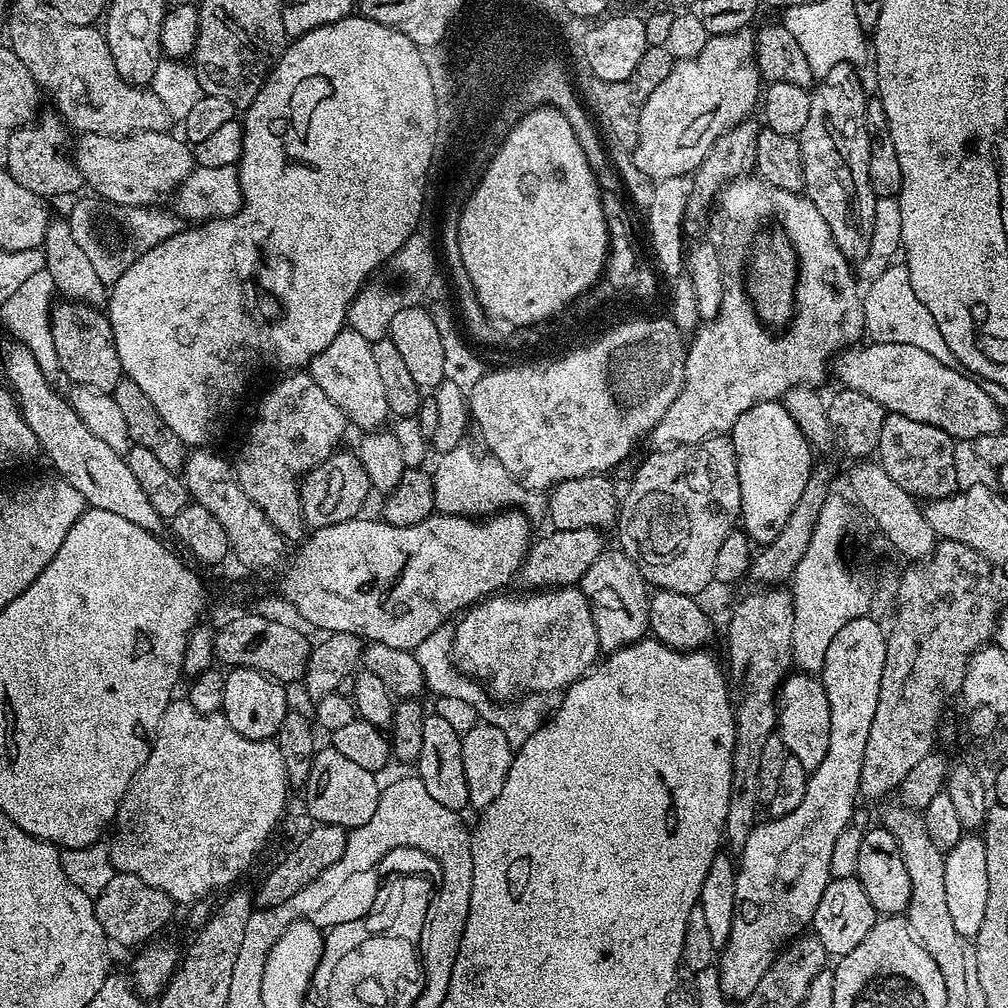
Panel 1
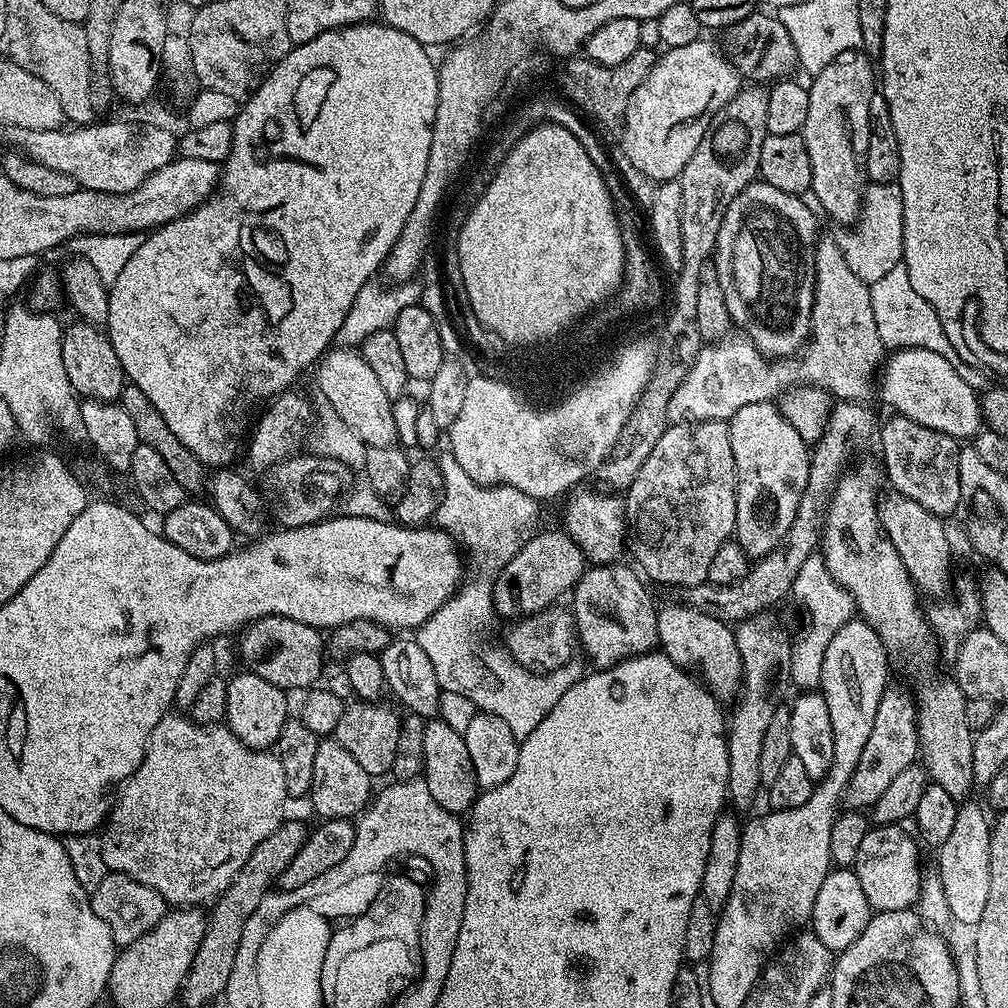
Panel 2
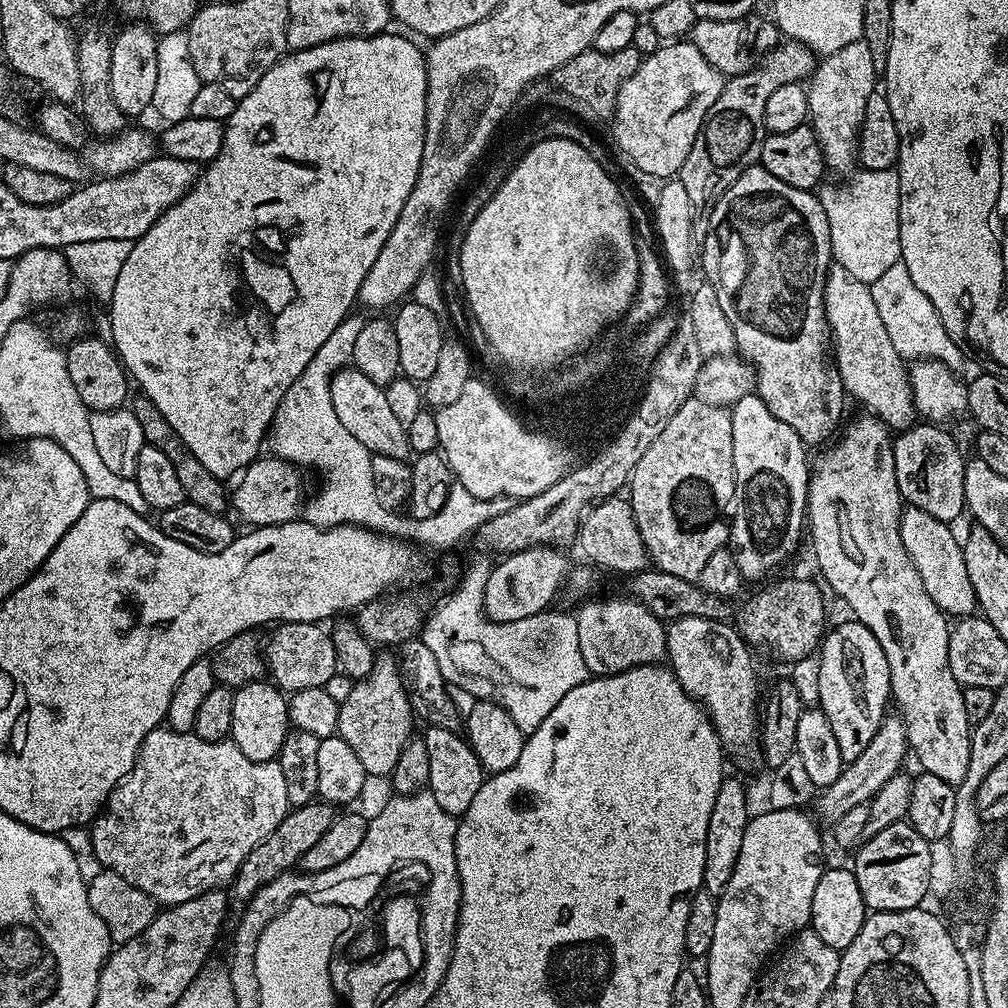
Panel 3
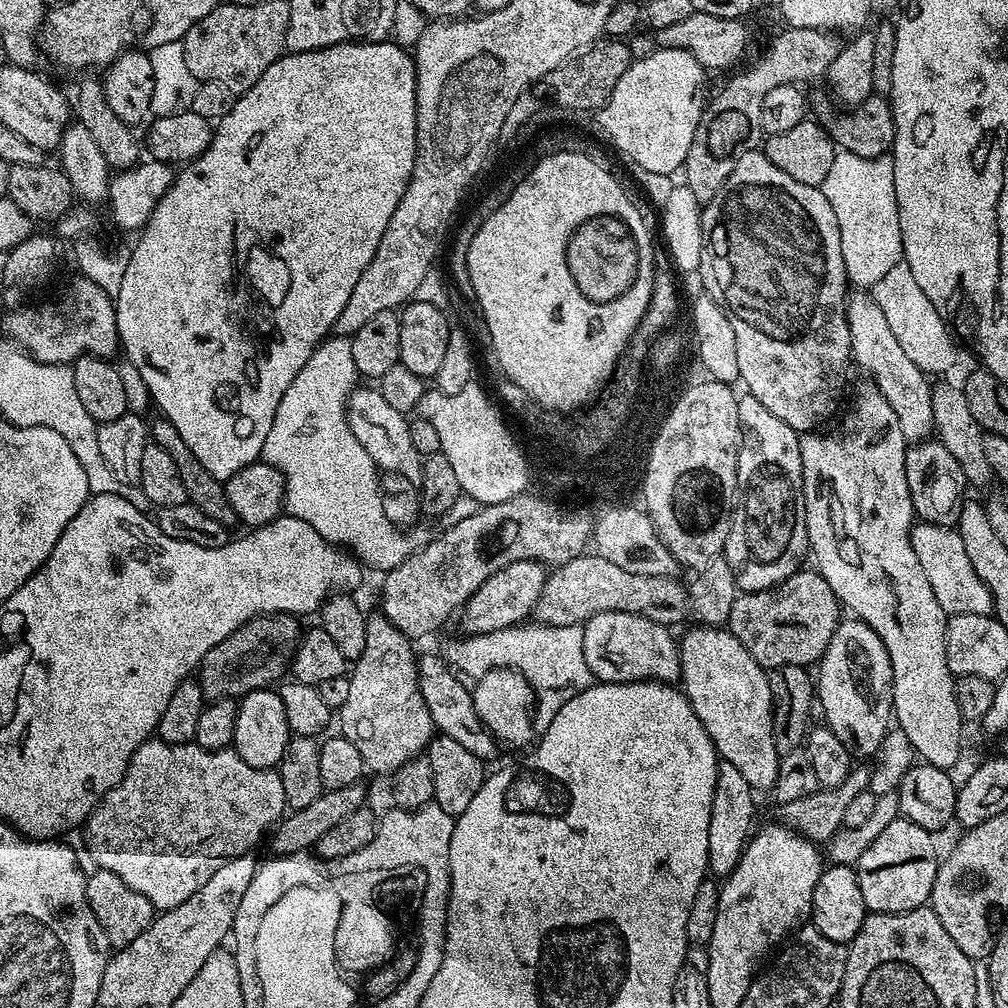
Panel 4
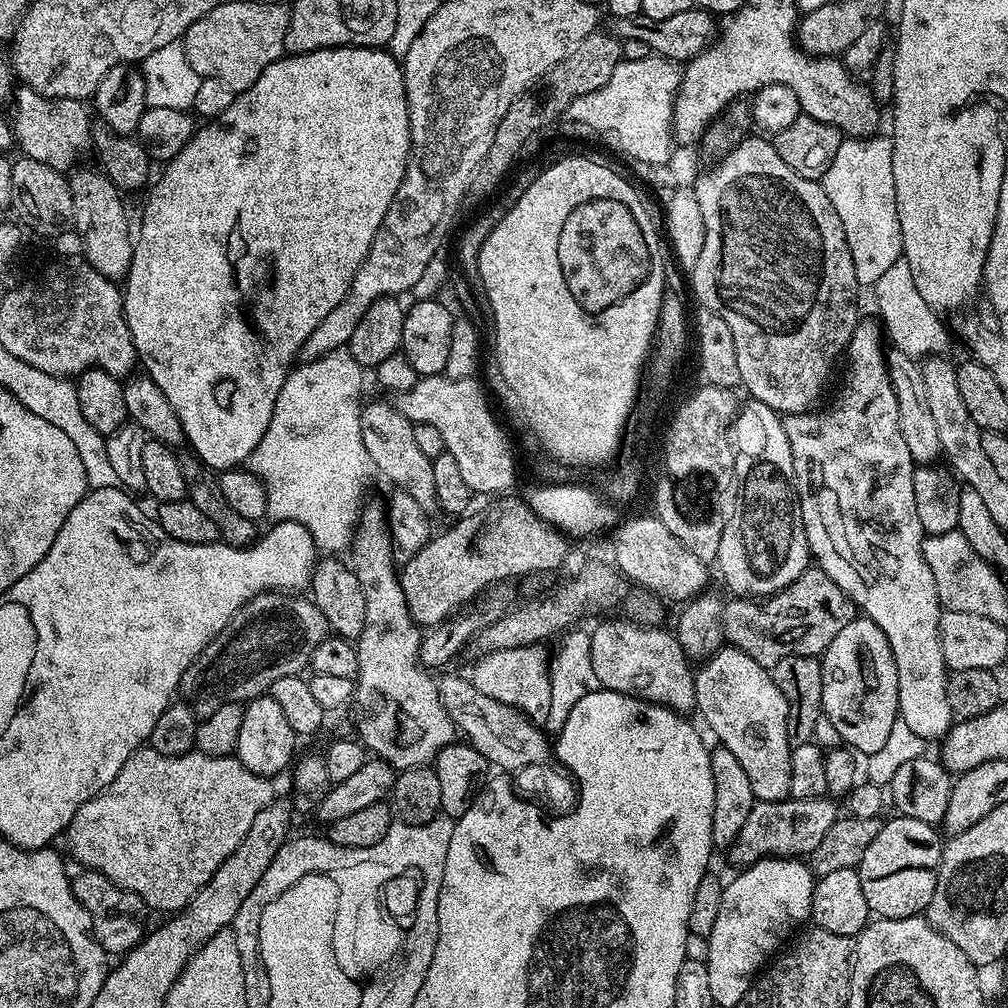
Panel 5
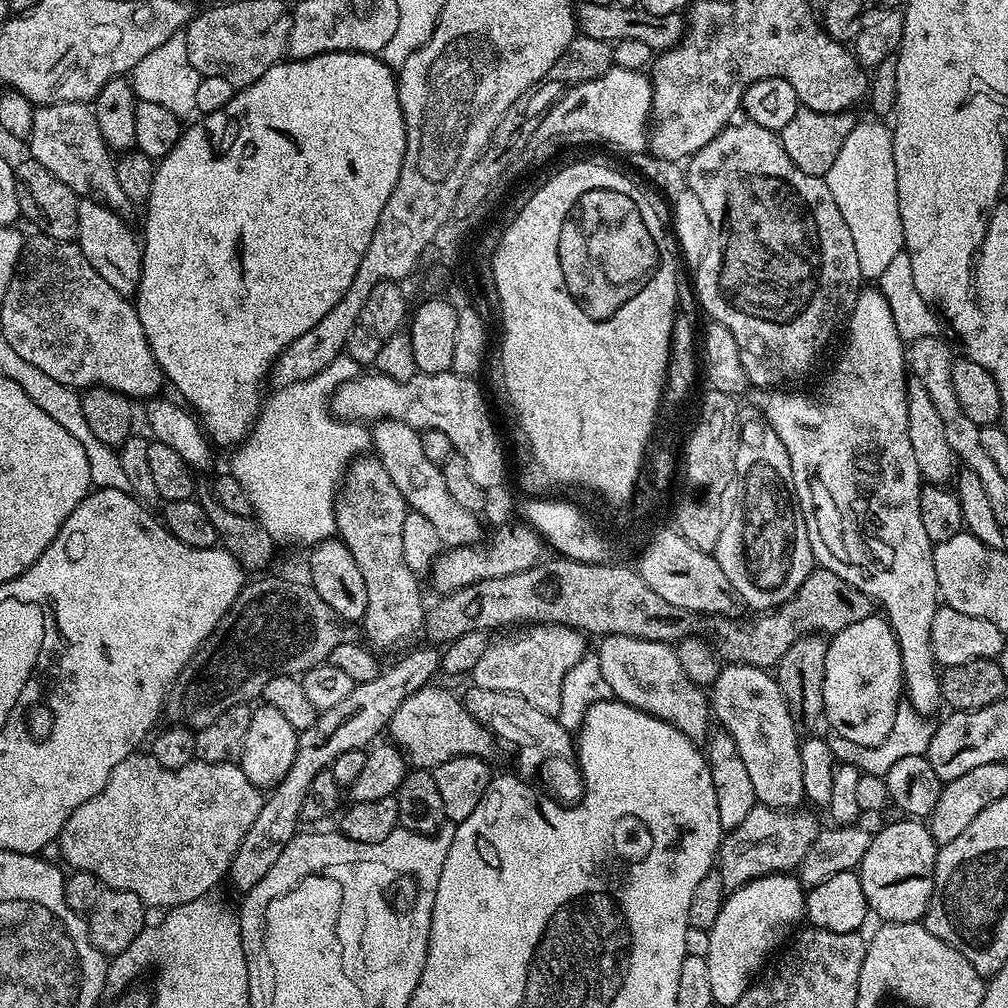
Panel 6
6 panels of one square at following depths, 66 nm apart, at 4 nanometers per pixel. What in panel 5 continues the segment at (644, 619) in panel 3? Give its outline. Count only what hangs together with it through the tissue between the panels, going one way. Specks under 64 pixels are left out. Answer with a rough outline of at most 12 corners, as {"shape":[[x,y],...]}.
{"shape":[[664,626],[590,632],[600,688],[681,714],[696,706],[687,654]]}

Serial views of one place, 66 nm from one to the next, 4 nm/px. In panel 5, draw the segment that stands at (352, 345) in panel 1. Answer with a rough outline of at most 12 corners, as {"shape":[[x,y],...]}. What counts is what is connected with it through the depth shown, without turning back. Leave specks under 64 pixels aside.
{"shape":[[391,403],[364,404],[362,442],[375,471],[437,507],[432,460]]}

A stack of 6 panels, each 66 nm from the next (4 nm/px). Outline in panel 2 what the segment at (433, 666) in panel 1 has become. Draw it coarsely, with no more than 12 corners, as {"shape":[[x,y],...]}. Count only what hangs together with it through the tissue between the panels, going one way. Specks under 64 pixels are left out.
{"shape":[[468,578],[414,639],[445,693],[536,729],[582,672],[529,672],[480,641],[494,620]]}

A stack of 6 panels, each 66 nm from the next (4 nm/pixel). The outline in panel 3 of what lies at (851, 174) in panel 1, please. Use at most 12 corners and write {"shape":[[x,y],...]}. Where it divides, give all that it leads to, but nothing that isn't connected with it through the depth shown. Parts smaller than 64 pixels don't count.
{"shape":[[863,38],[807,81],[824,163],[853,171],[878,74]]}

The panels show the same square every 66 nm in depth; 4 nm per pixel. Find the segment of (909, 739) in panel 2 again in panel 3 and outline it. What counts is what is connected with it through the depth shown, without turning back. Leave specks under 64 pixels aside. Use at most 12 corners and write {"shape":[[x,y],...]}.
{"shape":[[885,715],[870,746],[815,797],[815,815],[834,822],[905,767],[903,720]]}

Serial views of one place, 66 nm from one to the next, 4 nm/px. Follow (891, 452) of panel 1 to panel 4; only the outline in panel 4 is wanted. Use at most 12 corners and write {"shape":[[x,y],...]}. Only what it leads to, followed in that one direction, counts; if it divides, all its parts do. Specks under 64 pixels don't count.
{"shape":[[929,438],[906,454],[906,486],[923,523],[951,528],[966,481],[954,454]]}

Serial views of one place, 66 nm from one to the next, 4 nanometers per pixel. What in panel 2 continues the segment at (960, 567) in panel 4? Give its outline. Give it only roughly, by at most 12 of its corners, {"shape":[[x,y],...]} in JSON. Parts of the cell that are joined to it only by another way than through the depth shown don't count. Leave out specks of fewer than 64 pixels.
{"shape":[[894,491],[878,503],[884,535],[925,597],[947,597],[945,521]]}

